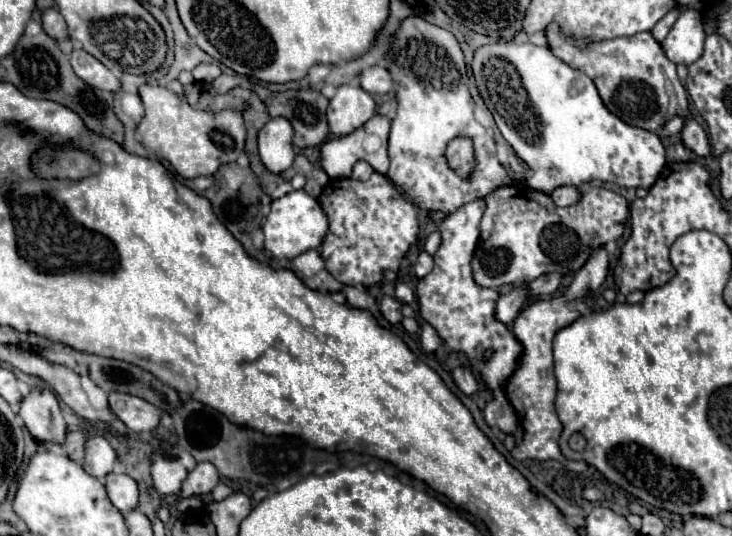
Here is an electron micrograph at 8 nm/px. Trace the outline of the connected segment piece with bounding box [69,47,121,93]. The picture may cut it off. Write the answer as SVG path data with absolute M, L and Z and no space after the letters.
M75 47L71 57L71 67L73 71L91 87L99 87L99 89L105 89L105 91L119 91L121 85L119 85L119 79L103 65L99 63L93 55L87 55L87 51L83 51L81 47Z

